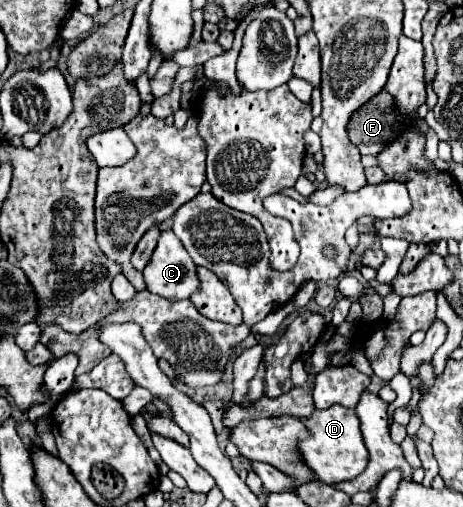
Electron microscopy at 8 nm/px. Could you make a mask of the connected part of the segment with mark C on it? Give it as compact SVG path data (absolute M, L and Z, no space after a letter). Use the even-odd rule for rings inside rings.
M171 229L161 233L143 277L151 293L167 299L187 299L199 289L195 263Z

